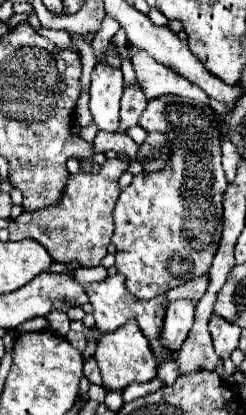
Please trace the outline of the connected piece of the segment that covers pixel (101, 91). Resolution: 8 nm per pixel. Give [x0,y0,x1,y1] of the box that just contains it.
[91,64,123,132]

